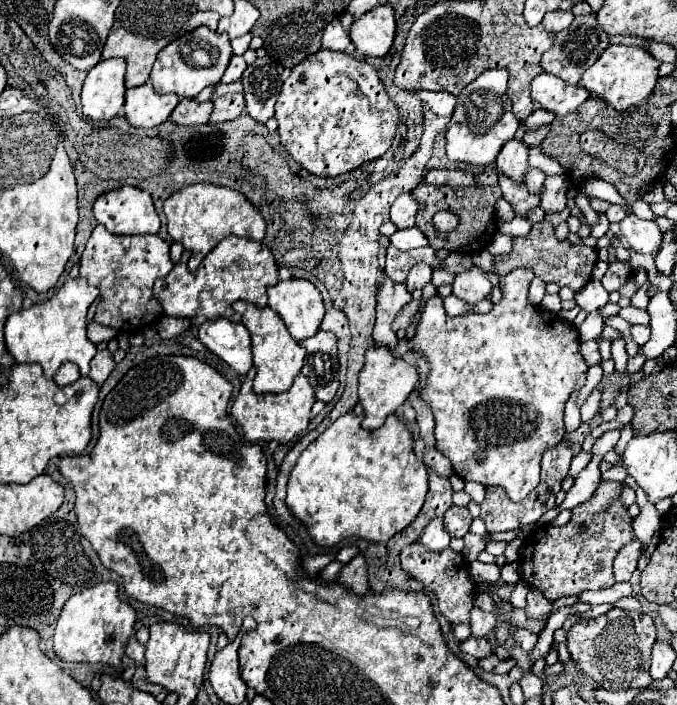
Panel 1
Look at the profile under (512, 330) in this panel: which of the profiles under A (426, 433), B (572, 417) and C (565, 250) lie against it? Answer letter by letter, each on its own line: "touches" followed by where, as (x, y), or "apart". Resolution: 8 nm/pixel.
A: touches (431, 412)
B: touches (564, 408)
C: touches (520, 268)

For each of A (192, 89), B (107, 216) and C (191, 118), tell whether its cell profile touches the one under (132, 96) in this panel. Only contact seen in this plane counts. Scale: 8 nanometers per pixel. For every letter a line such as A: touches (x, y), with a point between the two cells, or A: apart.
A: touches (163, 93)
B: apart
C: touches (175, 109)

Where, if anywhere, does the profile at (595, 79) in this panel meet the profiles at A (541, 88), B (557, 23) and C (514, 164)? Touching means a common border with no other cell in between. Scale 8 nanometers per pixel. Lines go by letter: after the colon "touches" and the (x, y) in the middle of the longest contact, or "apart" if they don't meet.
A: touches (584, 88)
B: apart
C: apart

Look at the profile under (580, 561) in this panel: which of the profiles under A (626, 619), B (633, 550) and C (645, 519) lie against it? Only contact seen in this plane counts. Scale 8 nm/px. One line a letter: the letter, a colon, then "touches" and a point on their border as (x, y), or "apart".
A: apart
B: touches (615, 557)
C: touches (632, 526)

